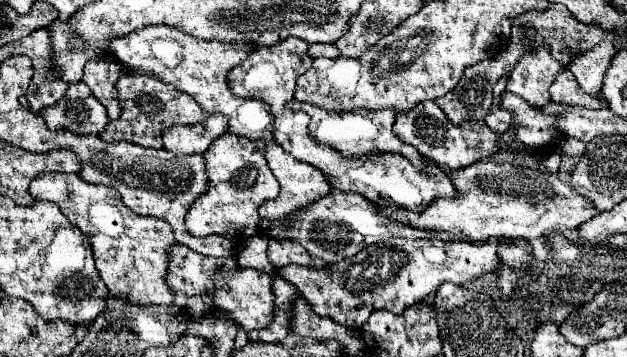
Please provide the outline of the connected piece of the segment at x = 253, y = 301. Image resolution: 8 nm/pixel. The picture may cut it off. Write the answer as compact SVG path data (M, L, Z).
M175 243L169 249L169 275L167 285L175 291L175 303L185 307L185 301L197 293L211 293L213 307L219 311L229 313L233 321L237 321L245 331L263 329L271 323L273 317L273 291L271 291L273 277L257 271L257 269L237 269L235 259L215 259L205 257L189 247Z

